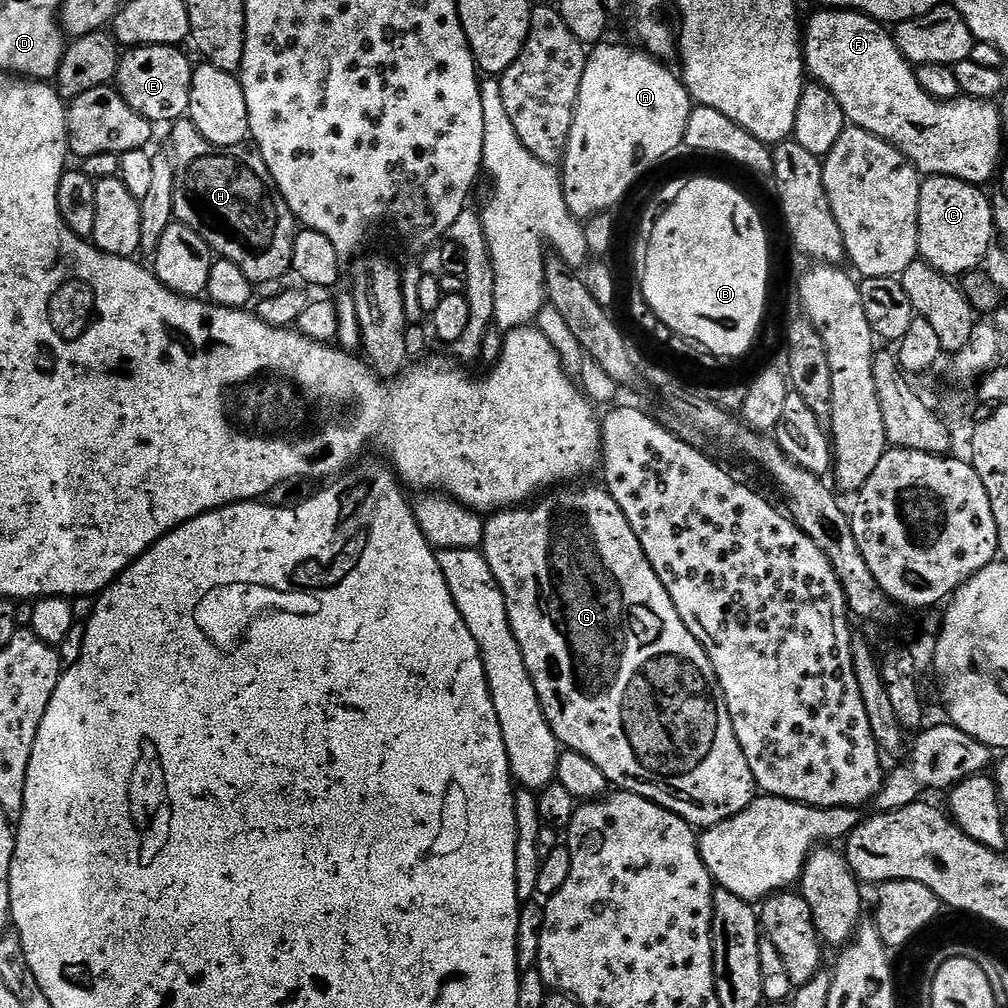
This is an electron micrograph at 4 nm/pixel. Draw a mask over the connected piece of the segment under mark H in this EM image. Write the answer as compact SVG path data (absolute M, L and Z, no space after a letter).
M181 118L171 125L171 155L176 162L174 180L175 219L181 224L190 226L212 247L217 257L234 262L250 278L253 285L268 284L271 280L280 280L292 272L292 255L298 231L298 221L290 206L282 198L266 162L260 157L255 147L247 143L223 148L214 146L202 138L194 122Z

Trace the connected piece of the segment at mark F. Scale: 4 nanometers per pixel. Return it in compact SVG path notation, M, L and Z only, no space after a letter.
M843 8L816 10L809 20L807 17L802 43L807 75L838 98L845 121L853 128L866 130L892 144L917 172L928 176L953 176L981 186L987 185L987 180L997 175L1002 164L1000 155L1004 152L1006 128L999 107L993 101L975 100L963 94L954 100L935 100L920 85L916 68L909 64L902 50L898 50L895 35L881 21L873 20L863 12L850 12Z

